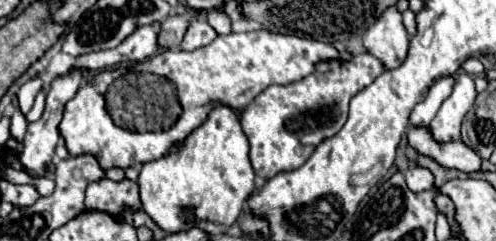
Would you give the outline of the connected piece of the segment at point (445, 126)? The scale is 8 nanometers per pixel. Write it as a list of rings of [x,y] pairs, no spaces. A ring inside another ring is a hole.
[[[457,74],[453,94],[441,104],[437,116],[429,128],[437,142],[449,142],[461,138],[461,122],[475,102],[475,84],[469,74]]]

